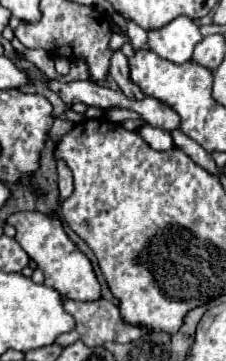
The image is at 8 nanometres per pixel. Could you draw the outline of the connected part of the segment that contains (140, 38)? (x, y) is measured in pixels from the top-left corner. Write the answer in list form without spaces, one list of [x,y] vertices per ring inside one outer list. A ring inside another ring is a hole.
[[[126,20],[126,26],[128,26],[128,36],[132,38],[132,46],[136,50],[144,48],[146,46],[146,30],[140,28],[134,20]]]

